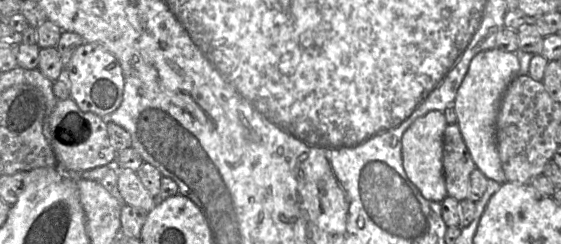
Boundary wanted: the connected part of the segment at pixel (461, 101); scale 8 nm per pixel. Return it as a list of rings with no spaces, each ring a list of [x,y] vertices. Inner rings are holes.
[[[493,48],[479,52],[471,60],[467,74],[462,81],[453,104],[457,125],[464,142],[476,165],[487,178],[502,184],[506,181],[496,144],[496,119],[502,96],[517,74],[520,63],[515,52]]]

